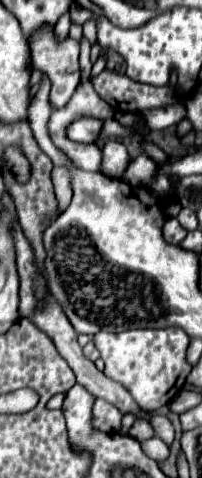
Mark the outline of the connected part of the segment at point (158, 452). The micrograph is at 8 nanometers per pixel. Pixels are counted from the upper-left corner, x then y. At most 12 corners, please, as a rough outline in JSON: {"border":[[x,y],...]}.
{"border":[[156,436],[142,450],[156,462],[170,456],[170,448]]}

